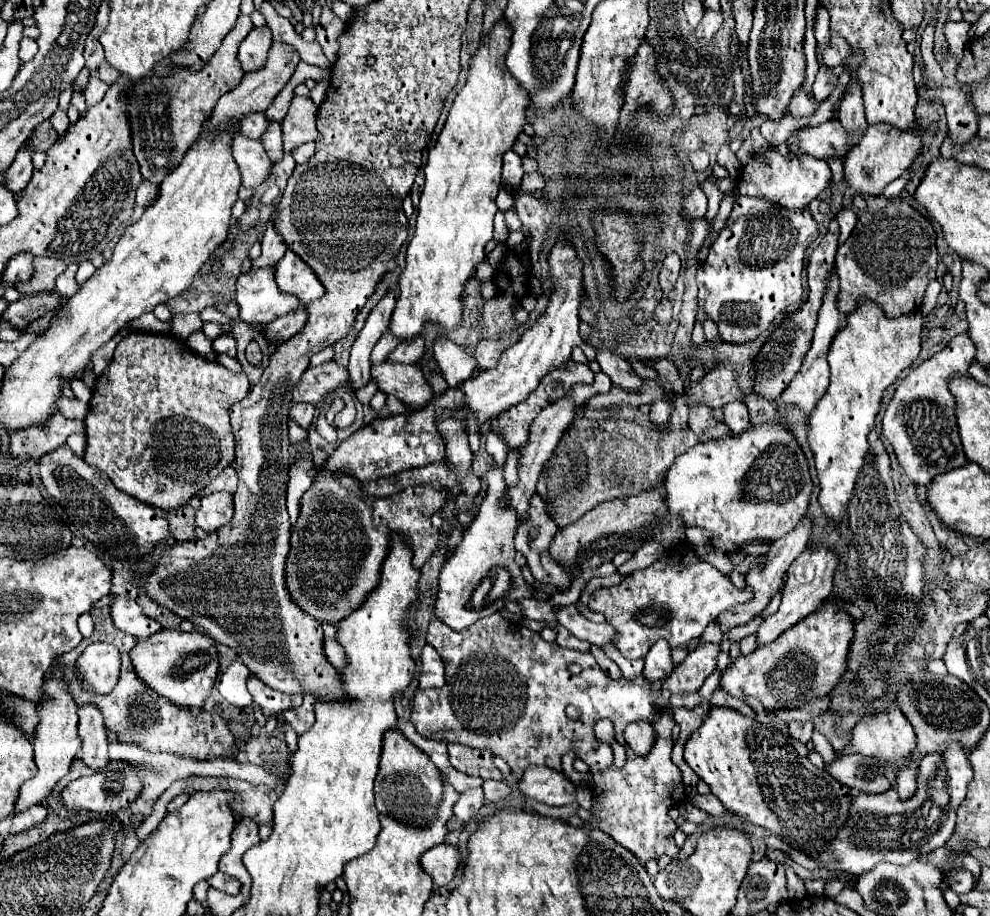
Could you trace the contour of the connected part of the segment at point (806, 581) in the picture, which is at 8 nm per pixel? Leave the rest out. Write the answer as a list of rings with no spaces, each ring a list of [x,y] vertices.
[[[819,549],[819,551],[803,551],[787,569],[787,579],[785,579],[785,587],[782,591],[782,599],[779,605],[779,611],[771,617],[767,617],[759,631],[759,643],[771,643],[773,639],[777,639],[783,631],[791,629],[797,621],[801,621],[803,617],[807,617],[809,613],[813,613],[831,593],[831,583],[833,583],[833,573],[837,567],[839,559],[827,551],[827,549]]]

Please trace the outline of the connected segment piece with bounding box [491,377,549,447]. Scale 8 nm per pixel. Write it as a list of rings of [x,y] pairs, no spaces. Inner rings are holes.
[[[547,377],[539,383],[539,387],[519,405],[511,407],[507,413],[499,415],[499,419],[491,425],[491,429],[501,431],[507,437],[509,447],[521,447],[529,441],[531,421],[547,407]]]

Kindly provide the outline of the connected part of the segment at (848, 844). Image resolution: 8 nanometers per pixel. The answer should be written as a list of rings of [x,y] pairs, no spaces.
[[[959,743],[947,745],[941,753],[941,761],[933,761],[933,753],[923,755],[919,763],[917,793],[909,801],[899,801],[895,789],[877,795],[859,793],[851,803],[847,825],[837,833],[835,841],[825,845],[821,857],[815,861],[827,869],[843,869],[861,875],[881,861],[907,865],[919,855],[931,853],[945,845],[955,831],[957,809],[963,803],[971,777],[973,769],[969,763],[969,751]]]

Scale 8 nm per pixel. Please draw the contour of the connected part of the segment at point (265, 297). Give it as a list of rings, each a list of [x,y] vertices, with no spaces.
[[[275,267],[251,269],[239,275],[235,301],[239,305],[239,319],[245,323],[271,323],[273,319],[303,307],[295,295],[277,289]]]

